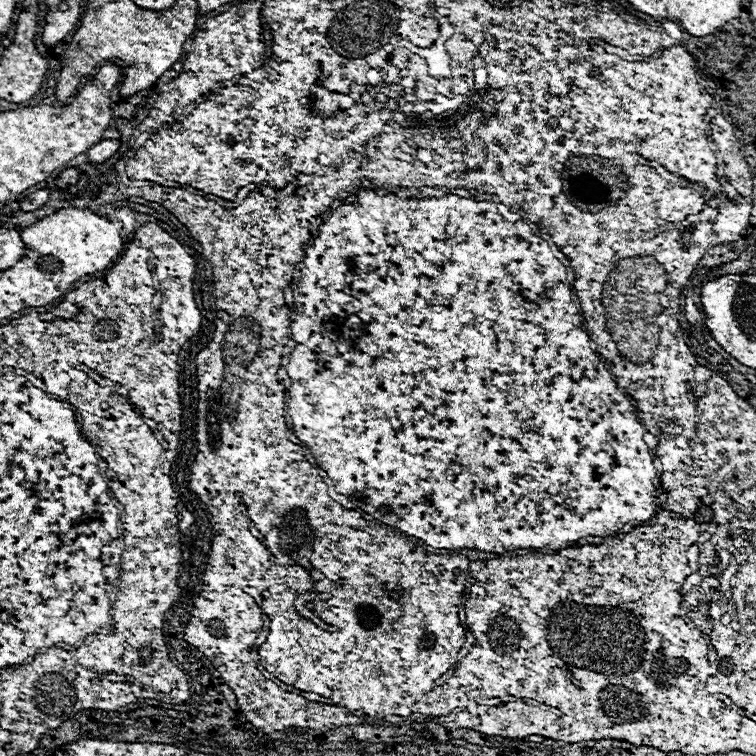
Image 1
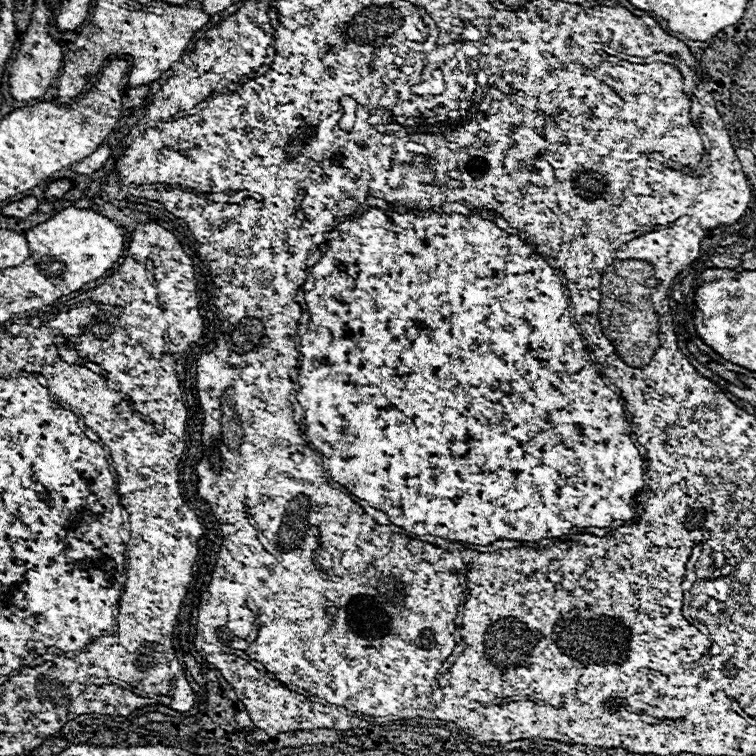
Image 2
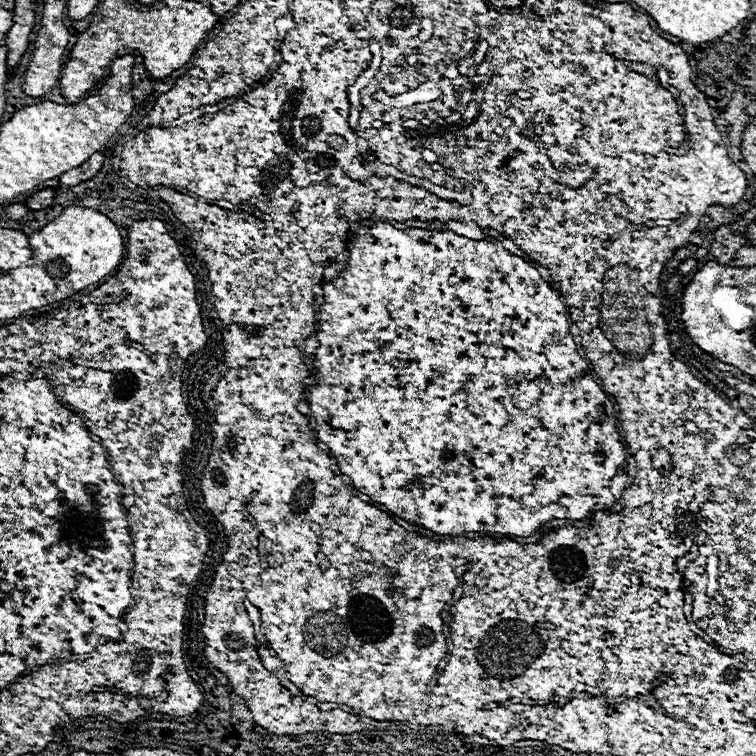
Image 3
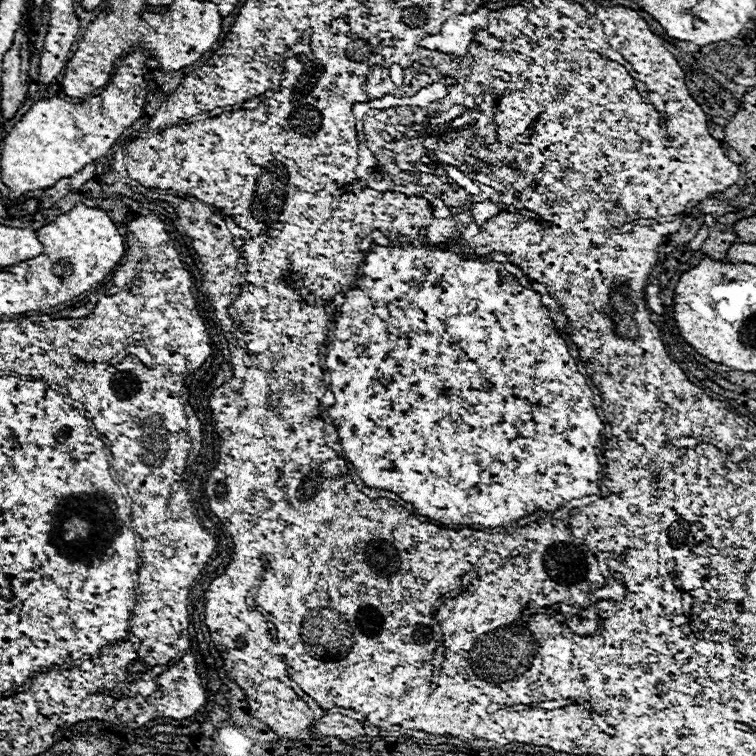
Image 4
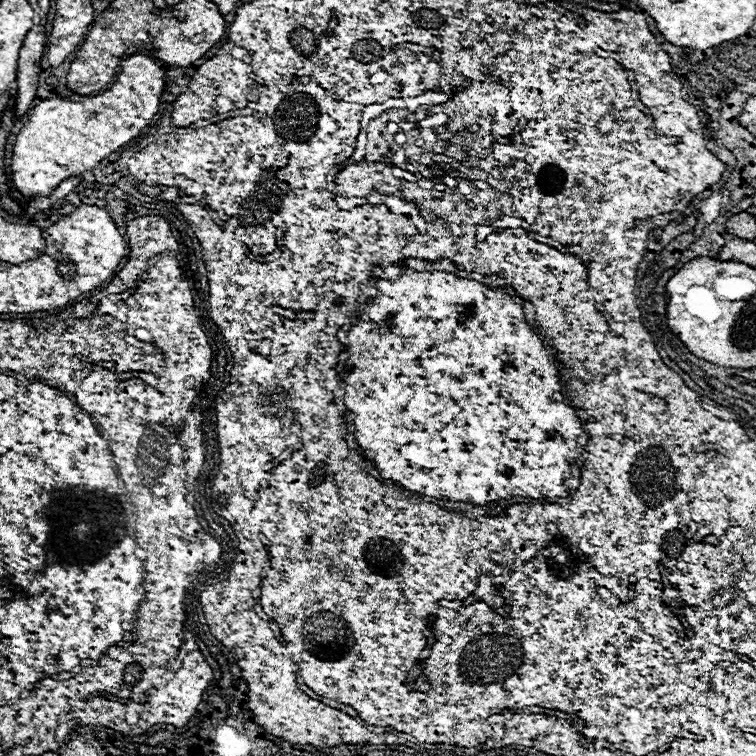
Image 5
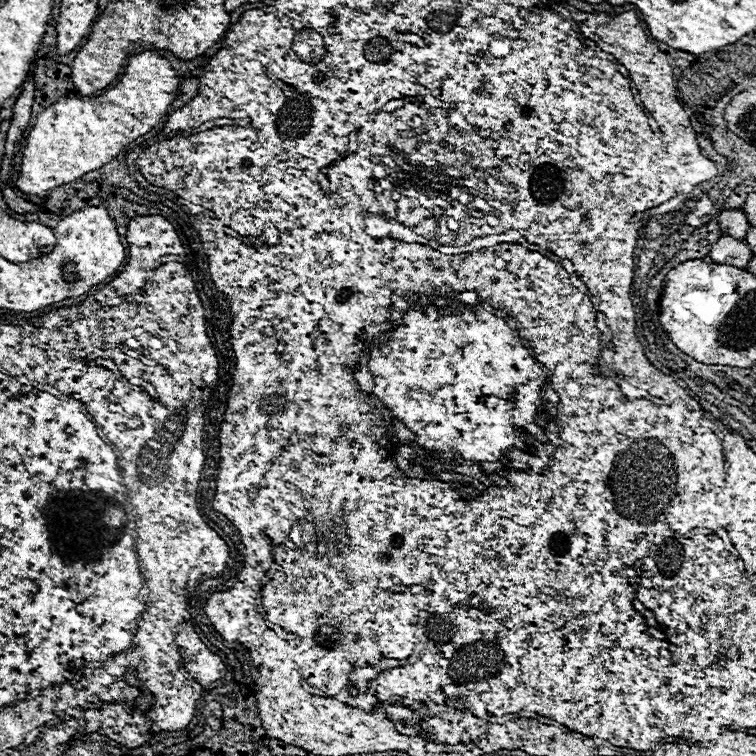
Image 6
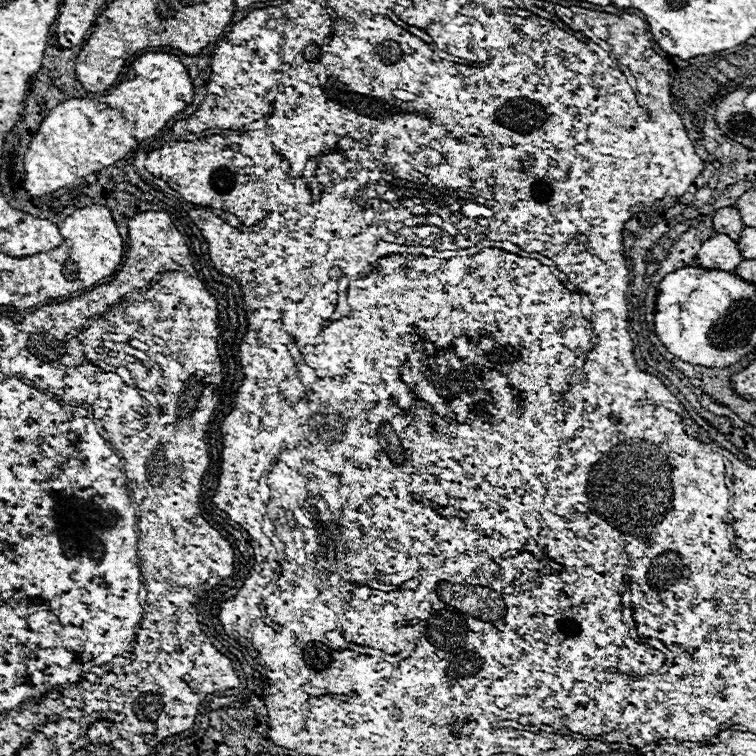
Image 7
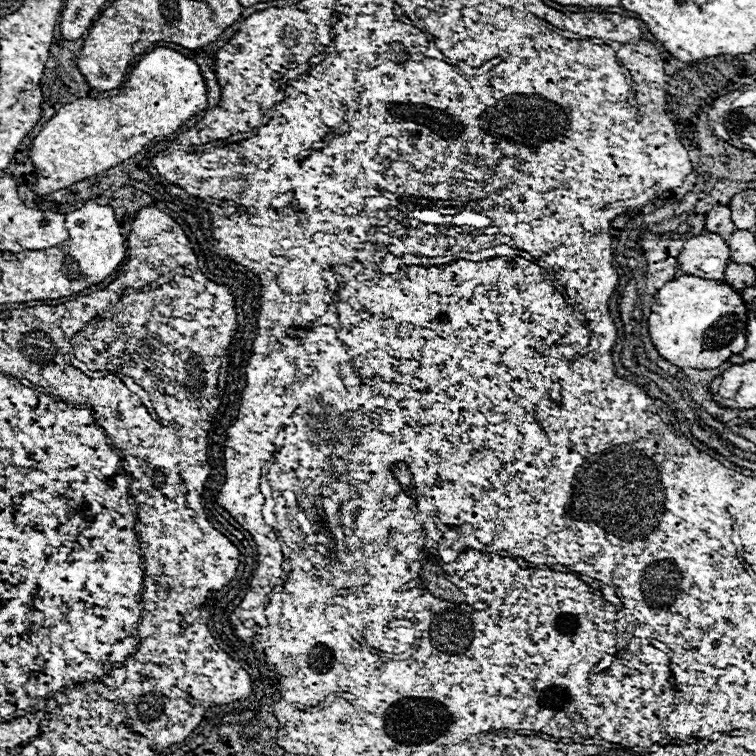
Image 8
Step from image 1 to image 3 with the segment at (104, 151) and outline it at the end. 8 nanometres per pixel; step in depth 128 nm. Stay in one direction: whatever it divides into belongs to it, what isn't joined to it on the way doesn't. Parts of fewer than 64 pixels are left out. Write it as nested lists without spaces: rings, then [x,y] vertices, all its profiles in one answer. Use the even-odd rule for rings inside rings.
[[[102,152],[92,154],[82,166],[72,168],[72,170],[68,170],[68,172],[64,172],[64,174],[60,176],[62,186],[72,186],[72,184],[78,184],[78,182],[86,182],[86,180],[90,180],[92,176],[96,176],[96,174],[100,172],[102,162],[104,162],[104,154],[102,154]]]

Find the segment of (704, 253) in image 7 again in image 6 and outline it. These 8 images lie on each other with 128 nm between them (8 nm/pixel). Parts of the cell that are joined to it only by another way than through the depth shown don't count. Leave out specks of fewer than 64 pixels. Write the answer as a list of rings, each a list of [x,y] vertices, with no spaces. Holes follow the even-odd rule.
[[[722,236],[716,244],[712,244],[708,258],[718,264],[730,264],[730,266],[744,268],[754,258],[754,252],[744,242],[732,236]]]

